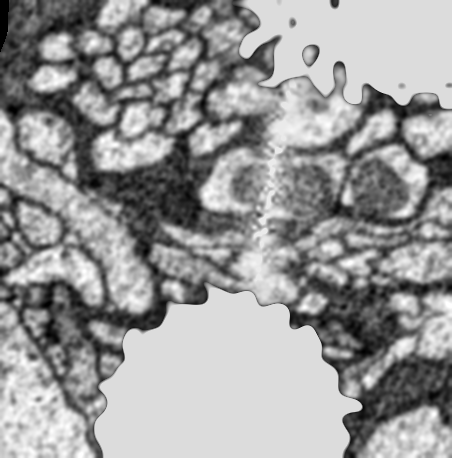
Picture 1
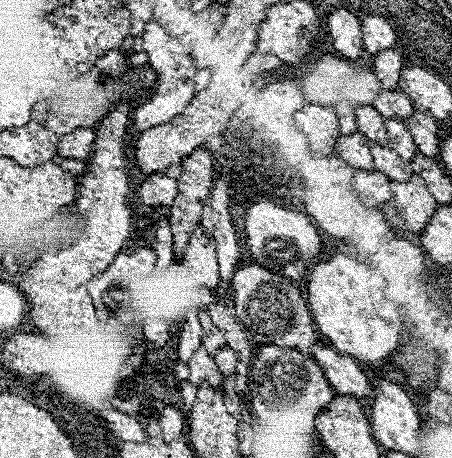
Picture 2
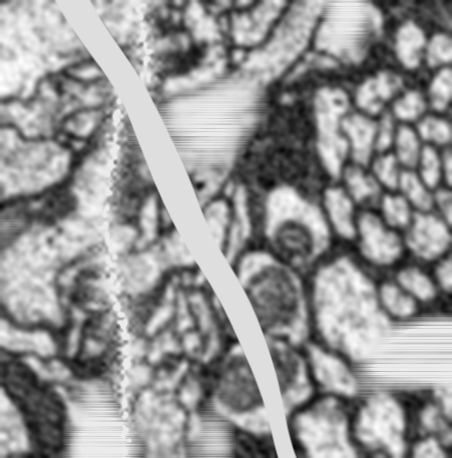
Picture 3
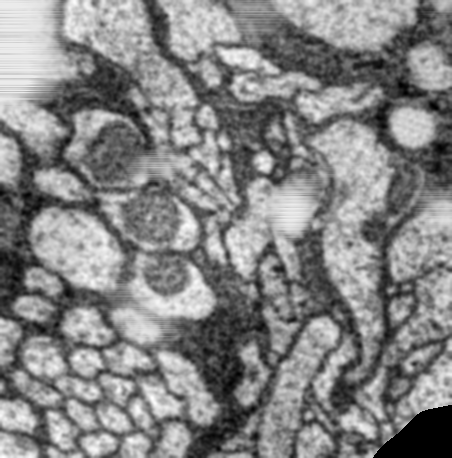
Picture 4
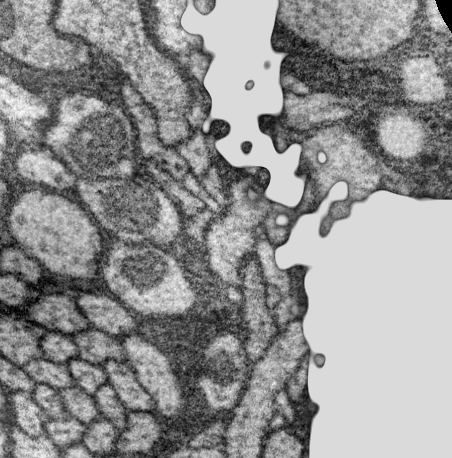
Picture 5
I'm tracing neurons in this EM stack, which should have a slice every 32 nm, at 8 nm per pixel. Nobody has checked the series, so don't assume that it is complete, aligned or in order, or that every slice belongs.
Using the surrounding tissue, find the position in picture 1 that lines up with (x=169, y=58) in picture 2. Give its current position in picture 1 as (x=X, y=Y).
(x=41, y=266)

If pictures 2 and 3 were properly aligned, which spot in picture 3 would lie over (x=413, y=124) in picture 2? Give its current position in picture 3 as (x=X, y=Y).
(x=446, y=151)

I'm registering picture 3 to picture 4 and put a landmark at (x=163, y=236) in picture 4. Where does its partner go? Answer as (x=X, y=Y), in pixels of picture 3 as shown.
(x=275, y=278)

